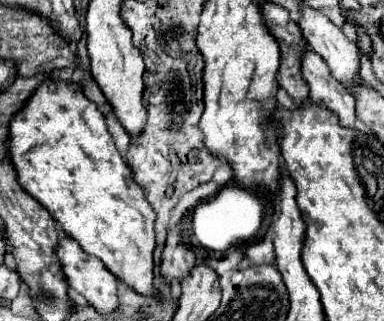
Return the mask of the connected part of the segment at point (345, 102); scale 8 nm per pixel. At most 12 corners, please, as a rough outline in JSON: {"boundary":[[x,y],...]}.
{"boundary":[[310,49],[302,75],[312,103],[354,127],[354,97],[332,79],[324,59]]}

